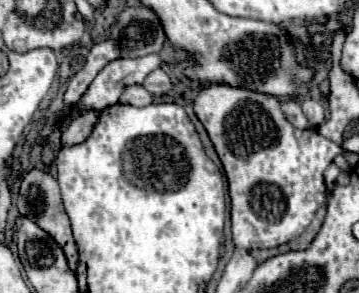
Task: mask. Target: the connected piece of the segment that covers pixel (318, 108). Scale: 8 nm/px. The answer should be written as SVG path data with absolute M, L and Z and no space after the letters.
M305 98L301 108L303 108L303 114L309 118L309 122L313 126L319 126L325 120L325 108L319 102L315 102L313 98Z

